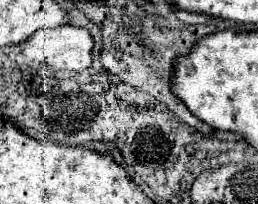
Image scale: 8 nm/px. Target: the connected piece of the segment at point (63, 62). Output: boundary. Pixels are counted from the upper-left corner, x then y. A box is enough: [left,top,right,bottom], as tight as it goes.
[22,25,94,71]

